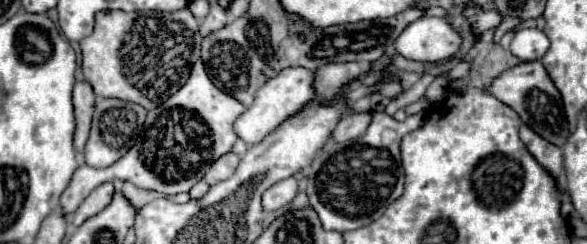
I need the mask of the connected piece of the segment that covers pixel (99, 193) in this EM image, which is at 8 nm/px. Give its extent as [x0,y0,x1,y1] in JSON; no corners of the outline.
[70,182,114,226]

